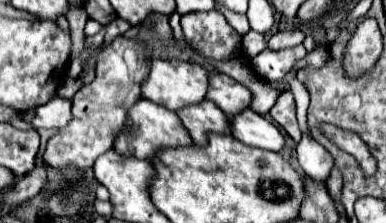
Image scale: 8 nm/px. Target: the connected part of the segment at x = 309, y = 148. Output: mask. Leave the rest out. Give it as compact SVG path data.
M302 135L301 143L297 145L297 161L305 175L319 181L325 181L333 167L331 153L321 143L305 135Z

